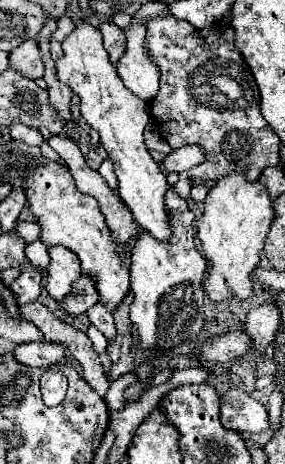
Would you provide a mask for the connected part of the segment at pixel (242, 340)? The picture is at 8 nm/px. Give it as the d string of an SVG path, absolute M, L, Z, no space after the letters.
M231 331L207 341L201 347L201 363L227 363L243 357L251 349L251 339L243 331Z

